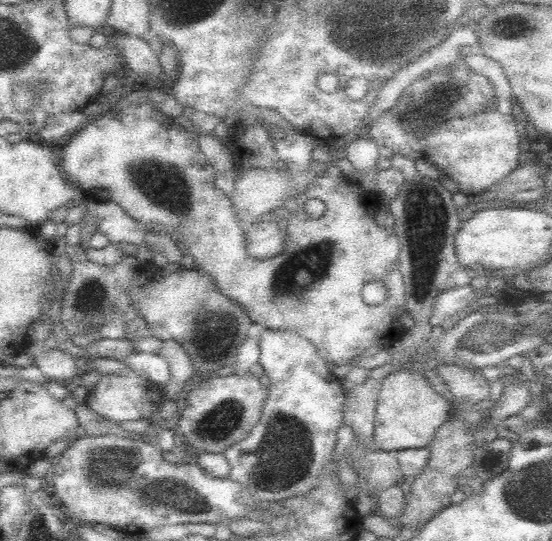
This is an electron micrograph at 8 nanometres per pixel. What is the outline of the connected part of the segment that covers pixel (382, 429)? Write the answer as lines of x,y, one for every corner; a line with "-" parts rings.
401,368
395,374
389,374
383,380
383,388
377,400
375,414
375,432
373,432
373,448
375,450
421,450
429,448
437,430
453,420
453,406
447,398
439,396
423,374
411,372
409,368

